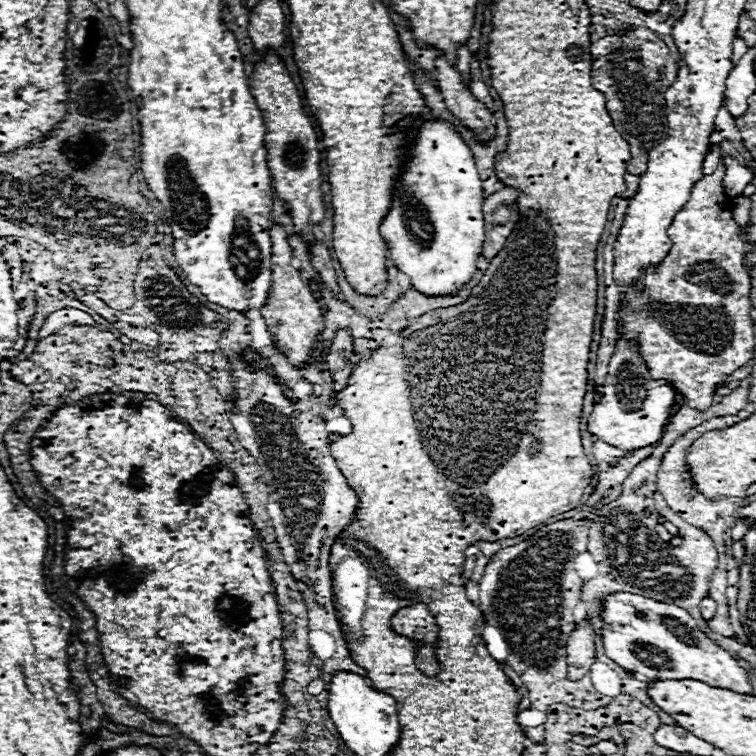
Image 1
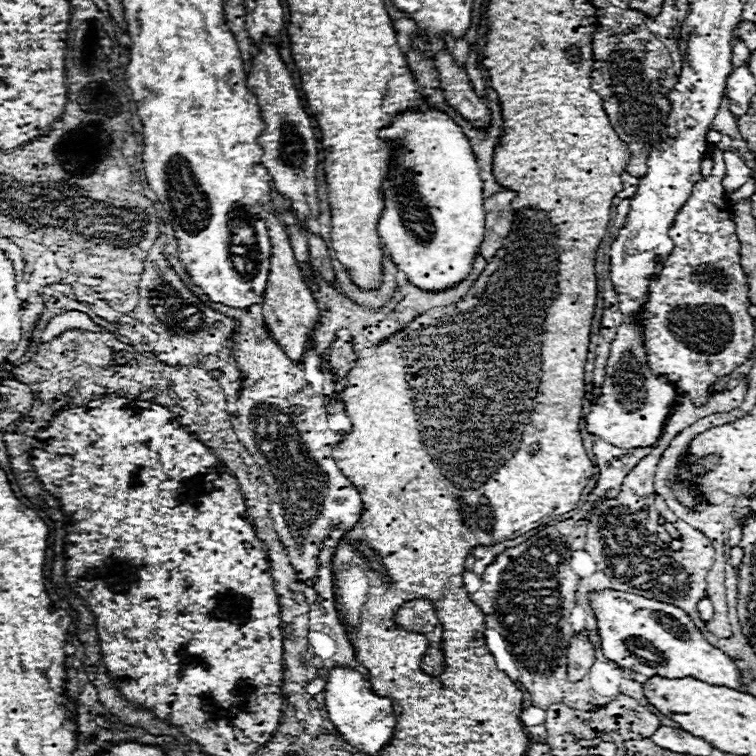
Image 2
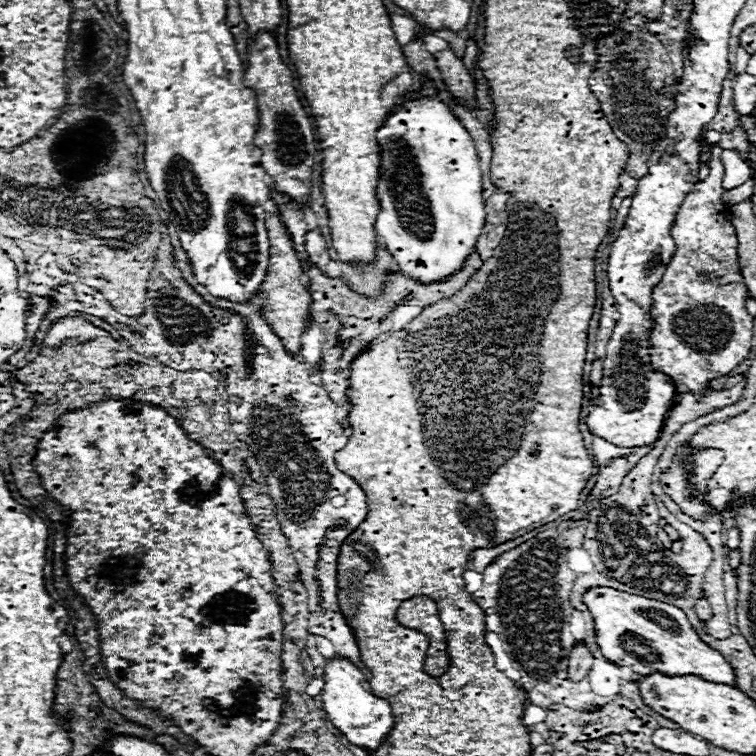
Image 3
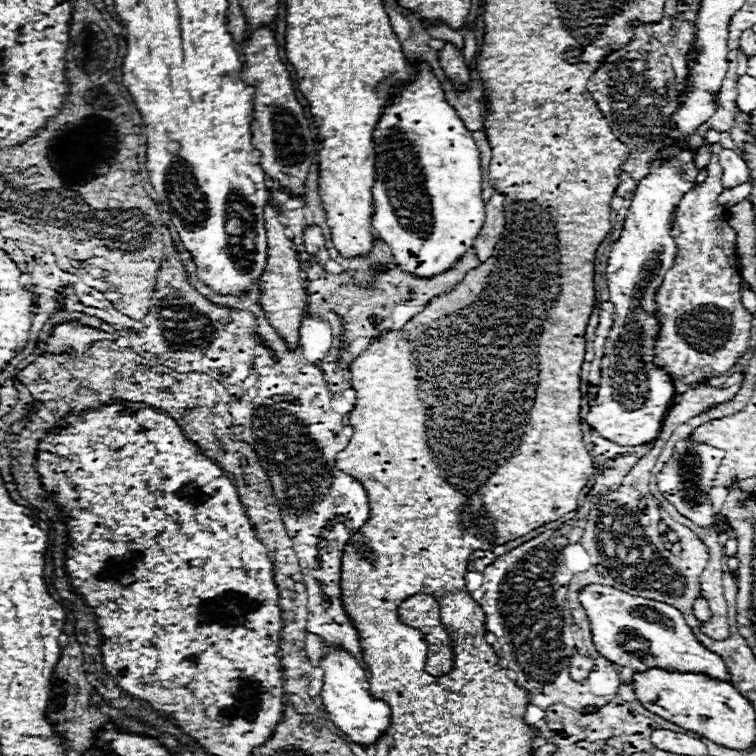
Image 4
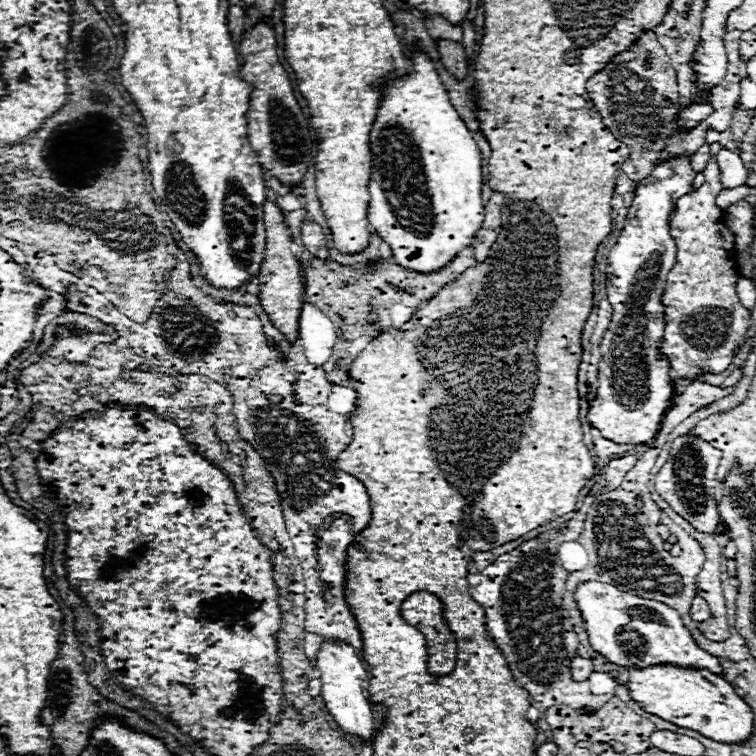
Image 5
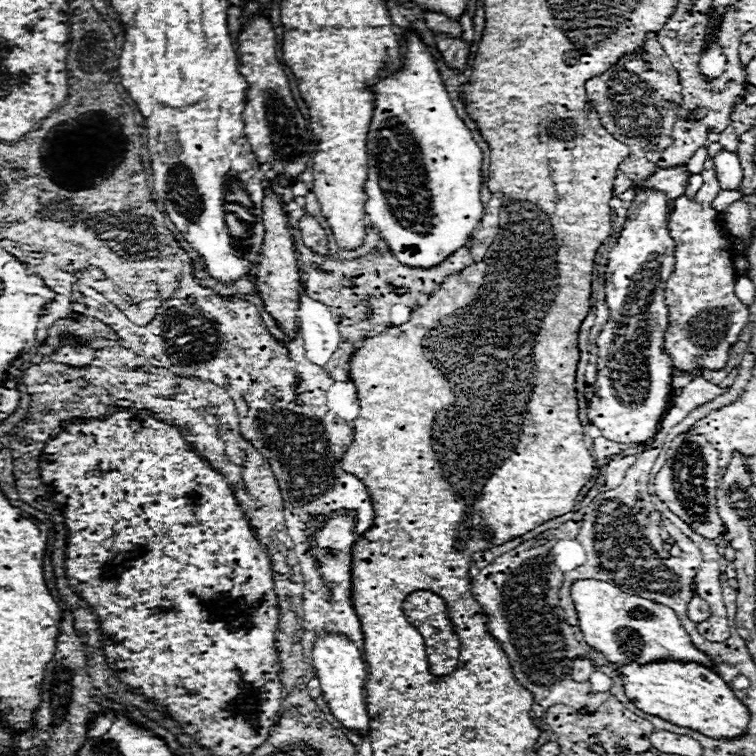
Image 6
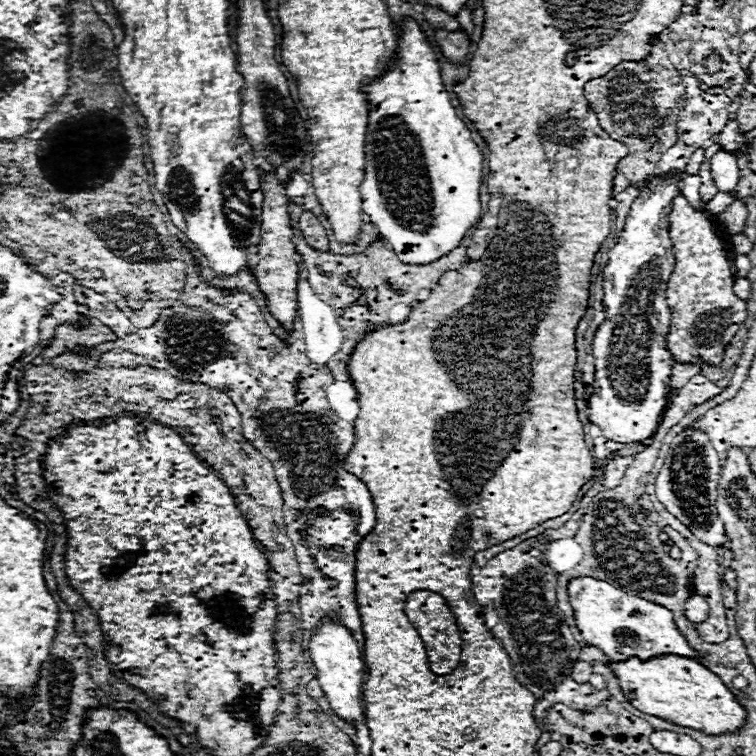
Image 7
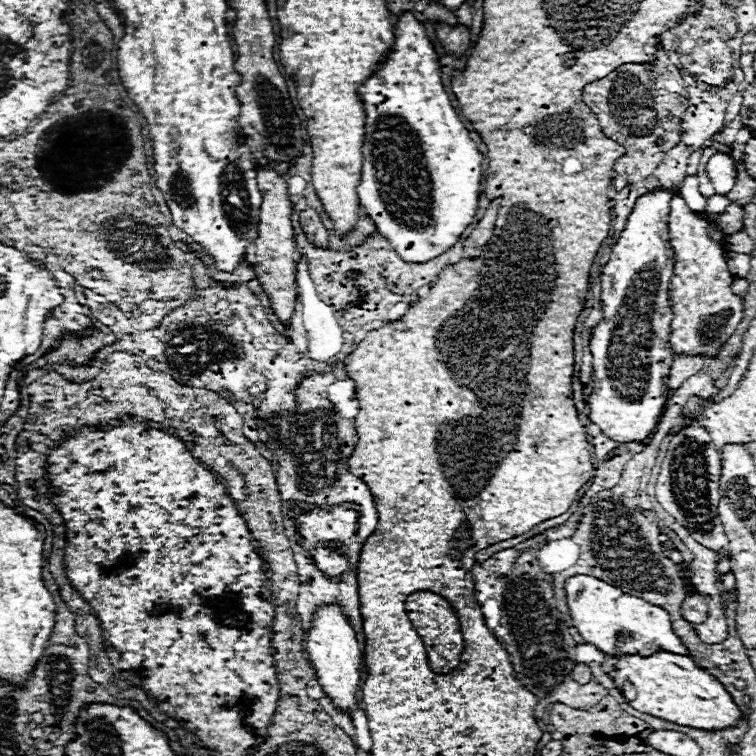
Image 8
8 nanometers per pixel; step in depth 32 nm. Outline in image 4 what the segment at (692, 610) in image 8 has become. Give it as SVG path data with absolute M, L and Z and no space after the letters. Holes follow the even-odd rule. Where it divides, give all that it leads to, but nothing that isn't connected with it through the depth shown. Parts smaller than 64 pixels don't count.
M704 598L694 600L694 614L696 614L696 618L698 618L700 622L702 622L702 620L710 620L712 612L710 612L710 606L708 606L708 602L706 602Z

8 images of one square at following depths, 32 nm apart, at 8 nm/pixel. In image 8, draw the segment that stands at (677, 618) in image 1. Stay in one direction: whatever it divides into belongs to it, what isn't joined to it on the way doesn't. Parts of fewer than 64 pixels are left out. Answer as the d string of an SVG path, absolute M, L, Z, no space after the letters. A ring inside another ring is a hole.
M572 576L566 580L564 588L574 626L582 634L584 642L594 644L598 650L610 656L626 656L626 654L650 656L658 650L690 656L690 650L676 636L670 622L670 614L664 608L648 604L642 598L630 596L620 588L602 582L594 576Z

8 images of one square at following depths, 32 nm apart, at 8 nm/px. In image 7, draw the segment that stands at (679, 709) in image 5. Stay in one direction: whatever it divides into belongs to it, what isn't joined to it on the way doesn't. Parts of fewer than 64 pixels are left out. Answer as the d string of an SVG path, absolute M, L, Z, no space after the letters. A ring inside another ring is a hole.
M660 656L640 662L638 658L630 658L626 662L608 662L608 666L618 676L622 690L626 694L632 694L630 704L644 714L700 730L710 736L732 734L746 724L748 714L744 706L734 698L734 694L716 674L694 660Z

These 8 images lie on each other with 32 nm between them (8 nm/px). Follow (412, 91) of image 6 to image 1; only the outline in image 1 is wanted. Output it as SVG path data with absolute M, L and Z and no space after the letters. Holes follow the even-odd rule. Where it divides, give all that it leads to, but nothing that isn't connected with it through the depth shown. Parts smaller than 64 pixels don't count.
M428 118L412 146L406 174L398 186L392 208L380 226L380 232L388 242L390 260L424 296L456 296L478 270L476 262L484 244L482 202L482 180L478 178L470 148L462 142L452 126L438 122L436 118Z

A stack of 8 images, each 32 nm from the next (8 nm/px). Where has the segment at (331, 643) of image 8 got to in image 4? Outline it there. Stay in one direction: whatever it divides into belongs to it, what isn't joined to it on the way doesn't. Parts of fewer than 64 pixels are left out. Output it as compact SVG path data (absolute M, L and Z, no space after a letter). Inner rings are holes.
M334 650L332 654L324 656L320 668L324 670L324 686L320 696L324 702L324 710L328 712L328 718L348 736L350 742L356 742L360 746L374 746L390 726L390 706L370 696L366 672L350 654Z

